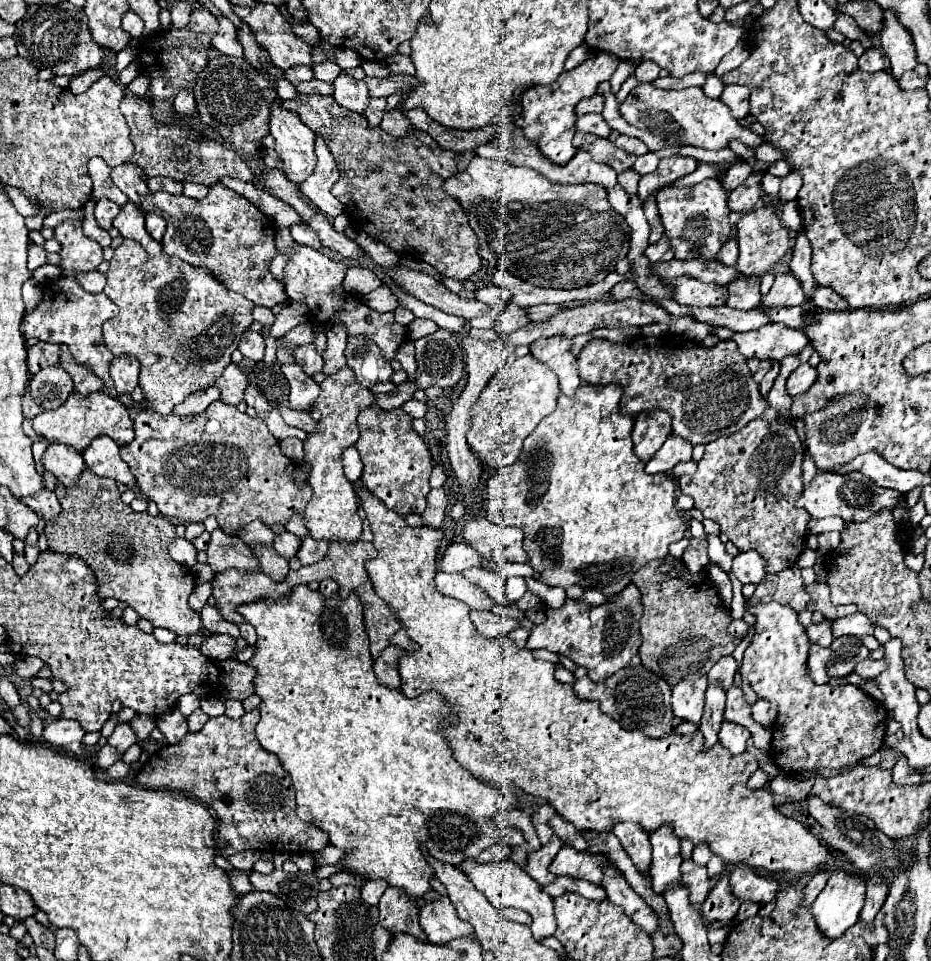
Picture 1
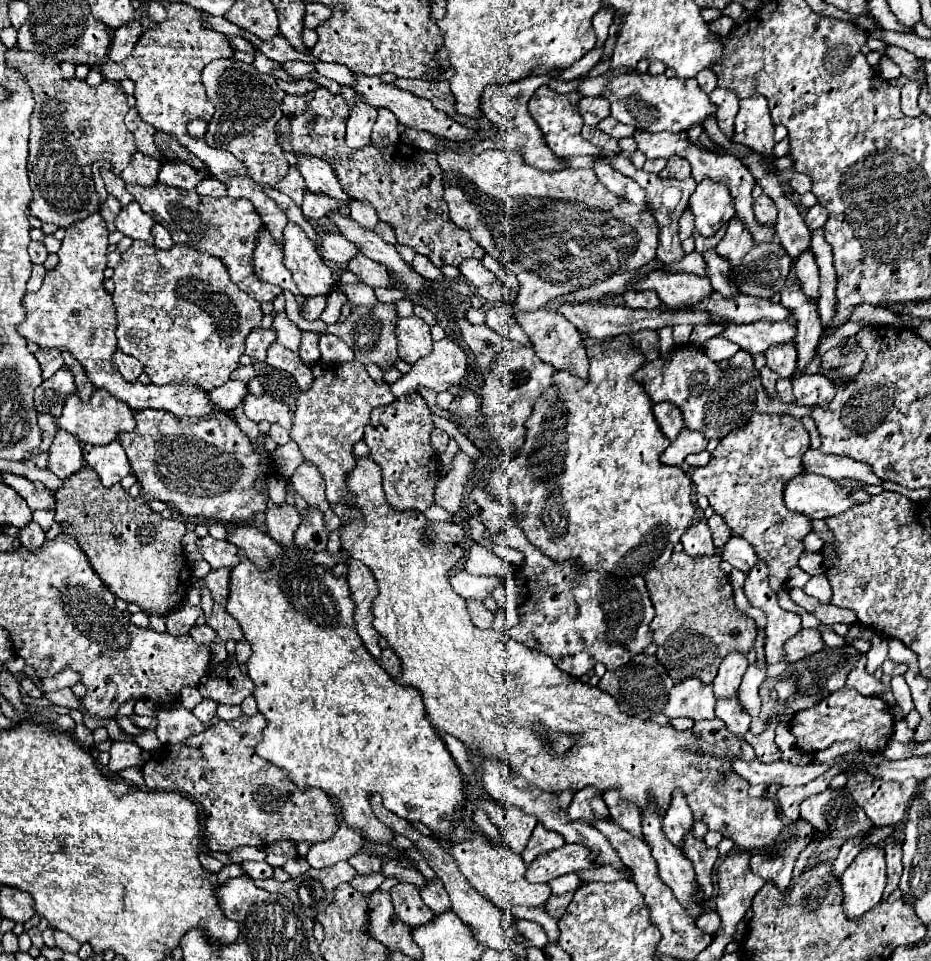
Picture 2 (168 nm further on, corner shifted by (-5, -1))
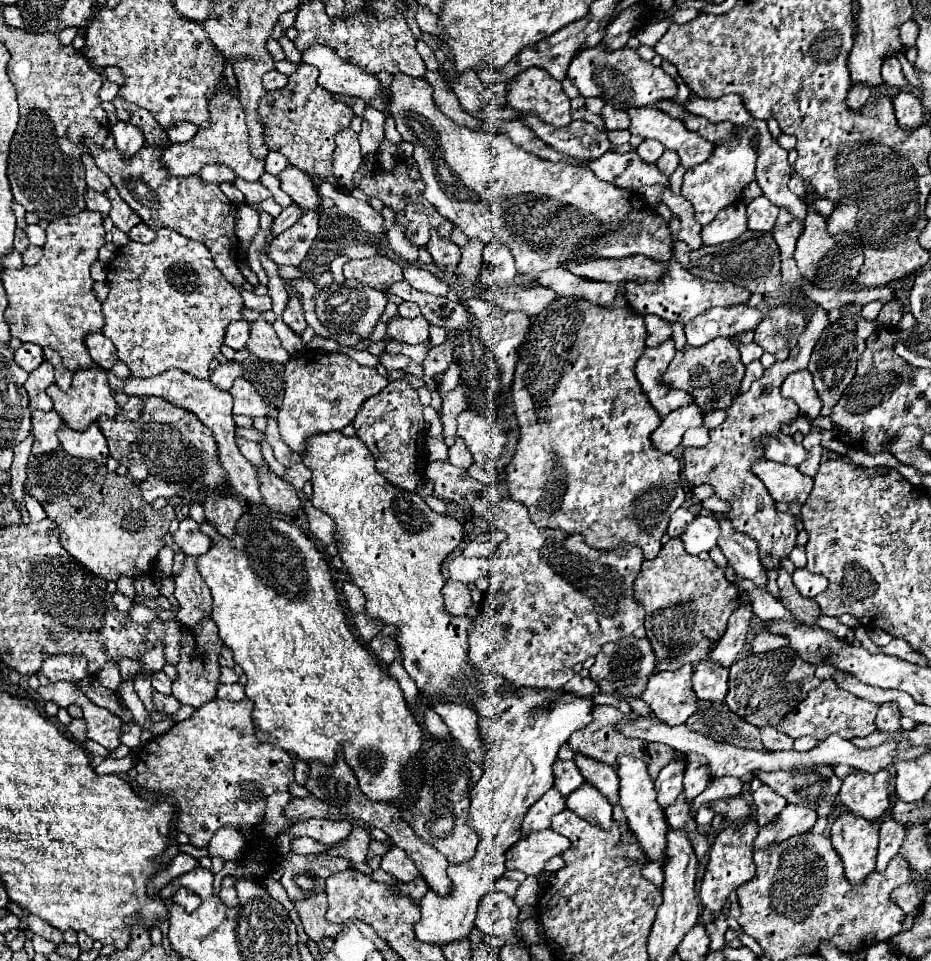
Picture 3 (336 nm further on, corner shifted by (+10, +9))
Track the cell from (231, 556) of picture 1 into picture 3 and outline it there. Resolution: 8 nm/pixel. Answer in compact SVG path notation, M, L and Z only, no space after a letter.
M185 517L179 525L179 531L173 535L175 543L185 551L185 555L199 557L211 549L211 537L199 531L199 523L191 517Z

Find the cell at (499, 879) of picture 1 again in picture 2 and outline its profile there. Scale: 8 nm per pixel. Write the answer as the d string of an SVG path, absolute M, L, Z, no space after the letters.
M476 831L466 841L450 843L448 853L460 865L460 871L470 881L470 885L478 893L482 893L484 897L488 897L494 905L498 905L502 909L510 909L512 905L544 907L546 899L550 897L550 887L548 885L544 885L544 883L536 885L536 883L528 883L526 881L526 877L524 877L526 865L524 865L520 855L516 855L506 843L502 843L500 847L494 847L480 831Z

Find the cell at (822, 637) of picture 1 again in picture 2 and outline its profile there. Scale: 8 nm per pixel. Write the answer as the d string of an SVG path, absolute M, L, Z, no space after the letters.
M802 629L798 635L784 643L784 661L792 663L802 659L804 655L816 653L824 649L824 641L816 629Z

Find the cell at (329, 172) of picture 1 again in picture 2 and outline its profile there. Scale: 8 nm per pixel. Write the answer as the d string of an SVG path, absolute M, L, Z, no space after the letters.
M306 191L304 203L302 203L302 213L304 213L304 219L308 219L308 221L322 219L328 215L328 211L340 209L340 205L346 205L346 203L340 203L338 199L332 199L328 195L316 195L316 193Z

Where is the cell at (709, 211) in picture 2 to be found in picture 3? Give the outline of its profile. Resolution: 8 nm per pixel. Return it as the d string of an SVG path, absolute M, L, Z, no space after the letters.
M735 129L739 139L735 143L727 143L727 145L719 145L715 147L715 151L709 155L707 161L689 167L685 171L683 177L683 189L681 195L693 205L695 209L695 221L701 225L707 225L715 219L719 209L729 207L731 203L735 203L741 197L741 191L747 183L755 181L755 147L751 143L753 139L753 129Z

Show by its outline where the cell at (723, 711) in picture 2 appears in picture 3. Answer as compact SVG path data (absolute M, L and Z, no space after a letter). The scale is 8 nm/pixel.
M703 659L693 671L693 691L701 701L723 701L727 695L729 669Z

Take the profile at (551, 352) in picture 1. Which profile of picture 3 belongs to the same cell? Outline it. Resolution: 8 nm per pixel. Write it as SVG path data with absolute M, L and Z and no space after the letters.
M491 241L485 245L483 251L483 273L481 273L481 285L483 287L509 287L509 277L515 277L515 263L513 255L505 245L499 241Z

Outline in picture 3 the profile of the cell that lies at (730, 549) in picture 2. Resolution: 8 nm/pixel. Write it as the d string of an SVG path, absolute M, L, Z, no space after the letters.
M699 515L685 529L681 541L685 543L687 553L699 555L701 551L711 551L713 547L717 547L717 537L719 537L719 521Z

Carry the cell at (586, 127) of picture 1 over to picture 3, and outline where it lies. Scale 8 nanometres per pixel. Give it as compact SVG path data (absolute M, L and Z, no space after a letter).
M605 105L601 119L605 123L605 129L629 129L629 117L625 111L615 109L613 105Z

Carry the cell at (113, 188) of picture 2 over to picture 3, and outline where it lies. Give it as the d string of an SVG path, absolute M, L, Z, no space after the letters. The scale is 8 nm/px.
M85 153L85 155L81 157L81 161L83 161L85 173L87 173L87 179L85 179L85 181L87 181L87 187L93 187L95 191L105 193L105 189L111 185L111 179L97 169L97 165L93 163L93 157L91 157L91 155Z

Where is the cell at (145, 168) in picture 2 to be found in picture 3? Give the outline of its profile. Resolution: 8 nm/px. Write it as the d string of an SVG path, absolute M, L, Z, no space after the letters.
M119 121L111 127L111 133L115 137L115 147L121 153L121 157L129 159L129 157L133 157L141 151L145 139L143 139L143 133L137 127Z

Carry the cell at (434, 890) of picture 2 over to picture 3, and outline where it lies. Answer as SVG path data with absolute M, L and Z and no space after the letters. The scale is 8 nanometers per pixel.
M391 847L381 861L381 869L387 871L389 875L393 875L397 881L415 881L419 877L417 867L413 865L413 861L405 855L403 849L399 847Z

